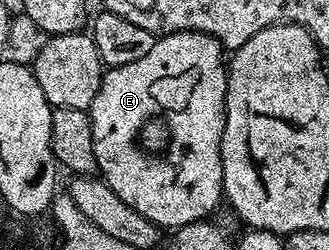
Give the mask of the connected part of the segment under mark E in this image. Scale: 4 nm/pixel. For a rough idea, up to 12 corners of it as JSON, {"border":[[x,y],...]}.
{"border":[[168,33],[89,107],[101,180],[159,230],[223,200],[228,61]]}

